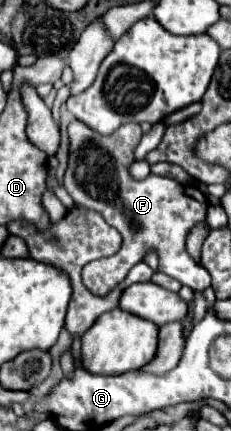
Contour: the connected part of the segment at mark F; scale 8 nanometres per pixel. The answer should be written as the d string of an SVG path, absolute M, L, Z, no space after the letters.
M79 120L69 124L71 152L63 186L75 204L101 212L105 222L117 228L123 236L123 246L117 254L93 260L83 268L83 282L91 292L103 296L115 288L137 262L143 260L149 248L153 248L159 254L159 270L163 274L179 280L195 292L201 292L211 286L211 276L187 254L185 238L197 222L205 222L209 206L207 196L197 186L183 186L171 178L155 174L149 174L145 180L133 180L127 168L135 160L133 150L139 144L141 134L139 124L123 124L113 136L101 136Z

